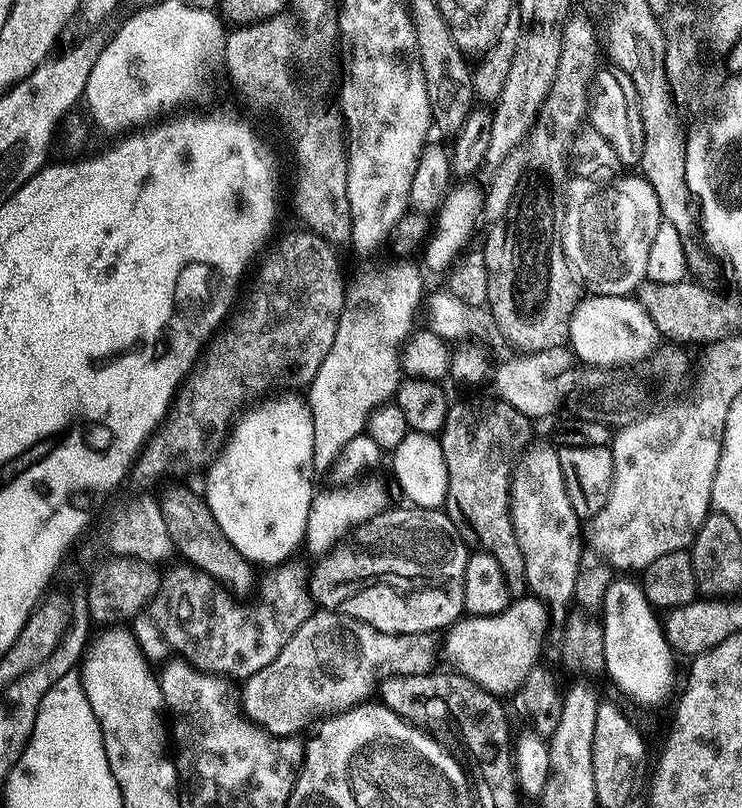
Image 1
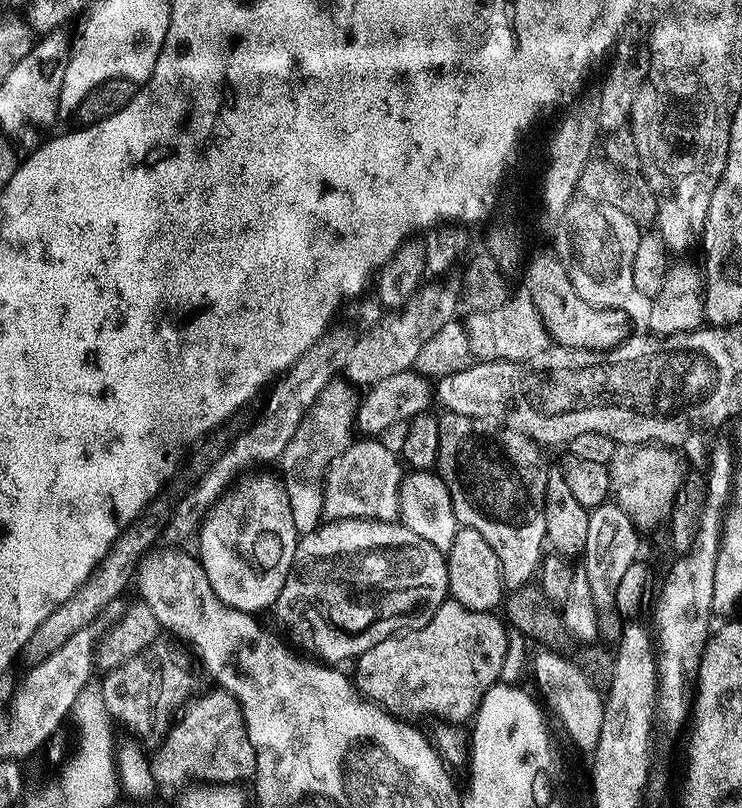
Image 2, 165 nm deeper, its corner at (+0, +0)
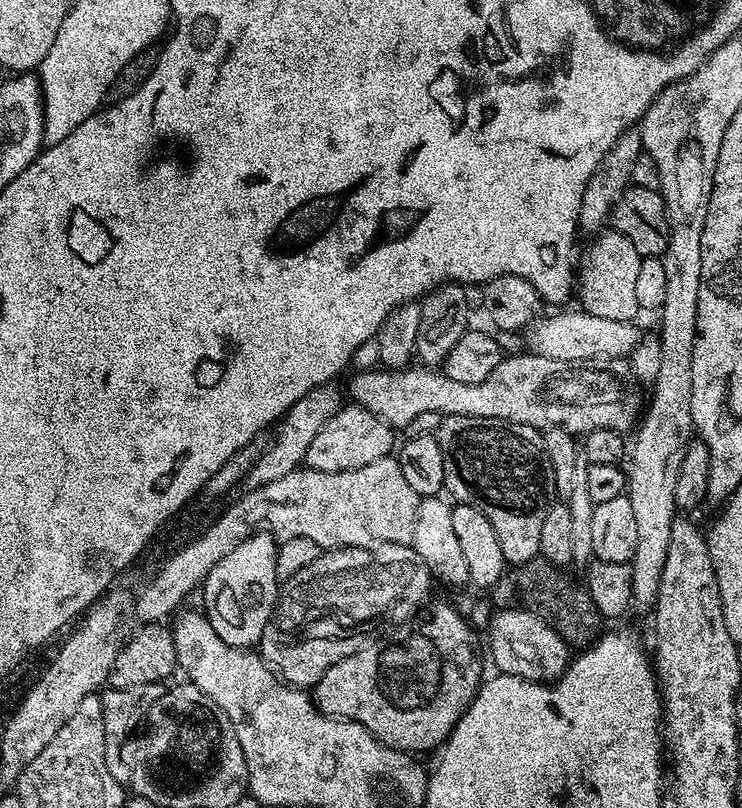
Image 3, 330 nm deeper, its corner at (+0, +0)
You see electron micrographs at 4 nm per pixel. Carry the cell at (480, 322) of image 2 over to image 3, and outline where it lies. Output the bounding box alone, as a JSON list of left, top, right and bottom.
[526,310,642,362]

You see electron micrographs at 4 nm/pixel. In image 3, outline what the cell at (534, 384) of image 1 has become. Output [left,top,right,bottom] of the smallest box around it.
[304,403,393,472]

